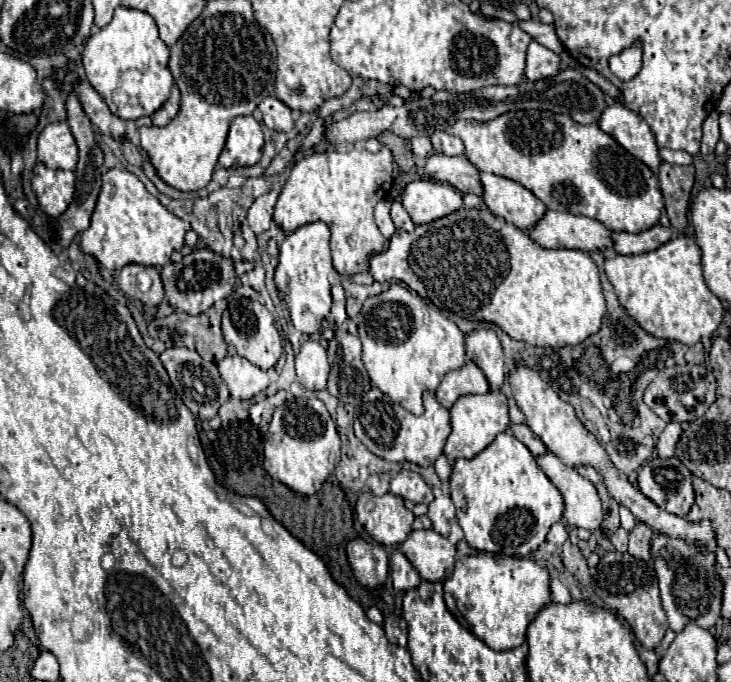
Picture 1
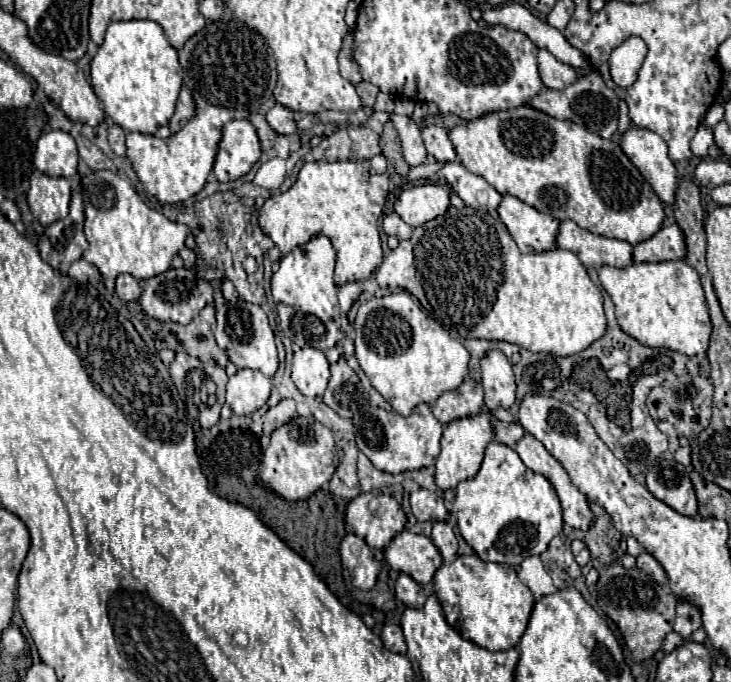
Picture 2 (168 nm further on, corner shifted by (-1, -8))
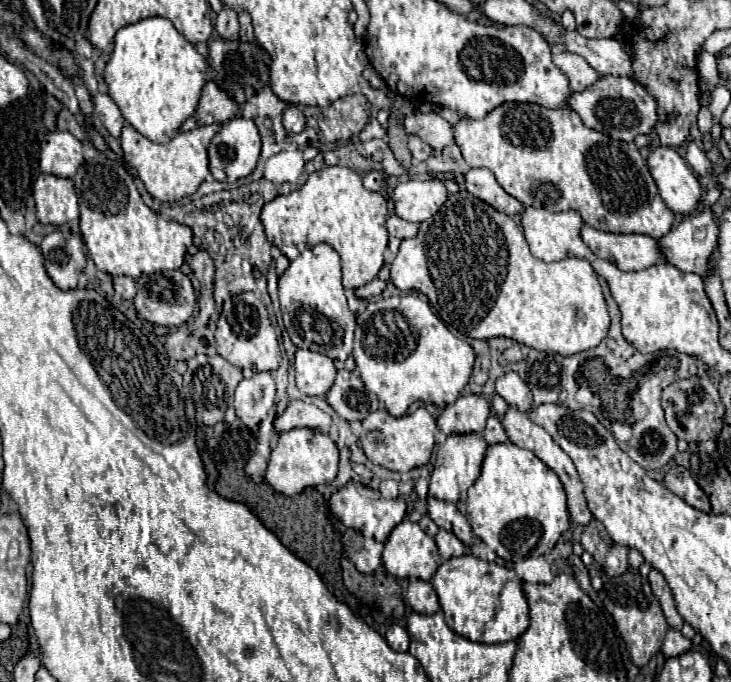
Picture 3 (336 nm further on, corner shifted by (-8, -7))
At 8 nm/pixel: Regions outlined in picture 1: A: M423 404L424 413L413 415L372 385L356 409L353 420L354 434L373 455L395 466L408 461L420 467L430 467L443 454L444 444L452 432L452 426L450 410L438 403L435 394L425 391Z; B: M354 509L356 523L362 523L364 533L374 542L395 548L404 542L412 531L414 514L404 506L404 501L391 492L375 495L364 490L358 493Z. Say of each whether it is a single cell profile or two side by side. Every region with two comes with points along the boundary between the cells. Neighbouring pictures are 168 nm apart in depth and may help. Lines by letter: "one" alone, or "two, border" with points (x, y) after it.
A: one
B: one

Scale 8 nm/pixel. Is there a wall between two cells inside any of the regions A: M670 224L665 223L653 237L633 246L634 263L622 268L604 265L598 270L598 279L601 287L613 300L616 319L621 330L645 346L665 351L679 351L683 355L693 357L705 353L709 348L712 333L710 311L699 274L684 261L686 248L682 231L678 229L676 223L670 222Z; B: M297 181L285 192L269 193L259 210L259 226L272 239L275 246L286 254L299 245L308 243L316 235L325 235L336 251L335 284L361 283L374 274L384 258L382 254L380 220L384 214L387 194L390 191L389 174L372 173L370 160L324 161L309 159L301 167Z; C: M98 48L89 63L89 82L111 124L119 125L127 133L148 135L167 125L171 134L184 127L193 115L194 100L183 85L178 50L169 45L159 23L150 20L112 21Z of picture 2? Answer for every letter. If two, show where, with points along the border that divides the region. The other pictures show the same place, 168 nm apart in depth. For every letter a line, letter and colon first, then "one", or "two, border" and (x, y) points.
A: two, border (683, 259), (658, 261), (634, 262)
B: one
C: two, border (183, 85), (178, 92), (168, 124)

